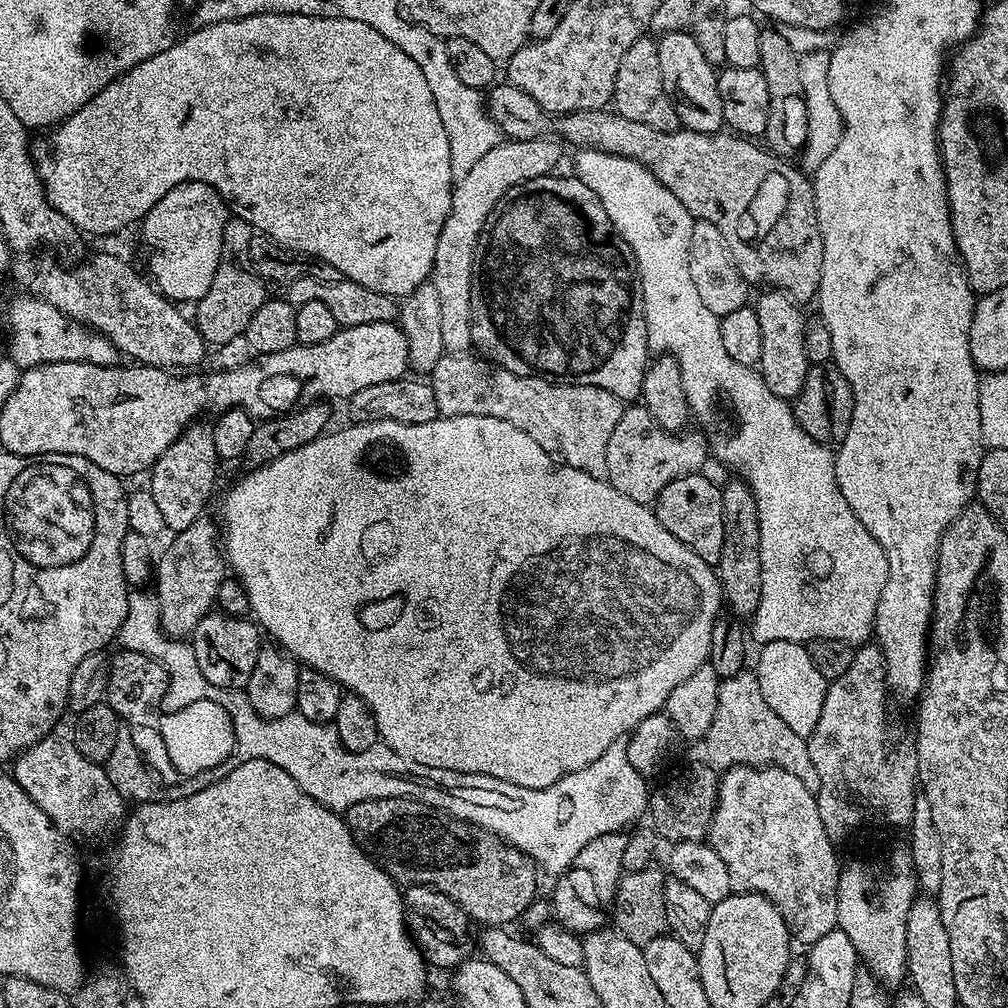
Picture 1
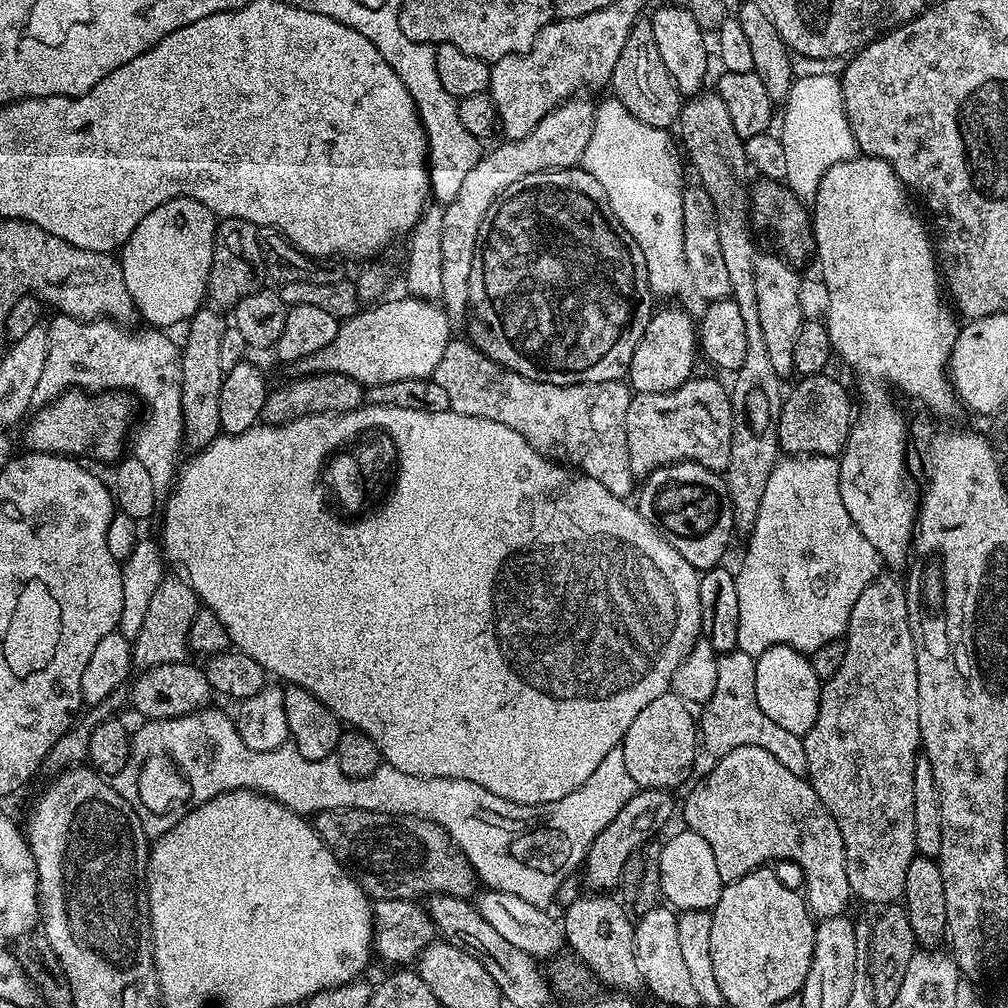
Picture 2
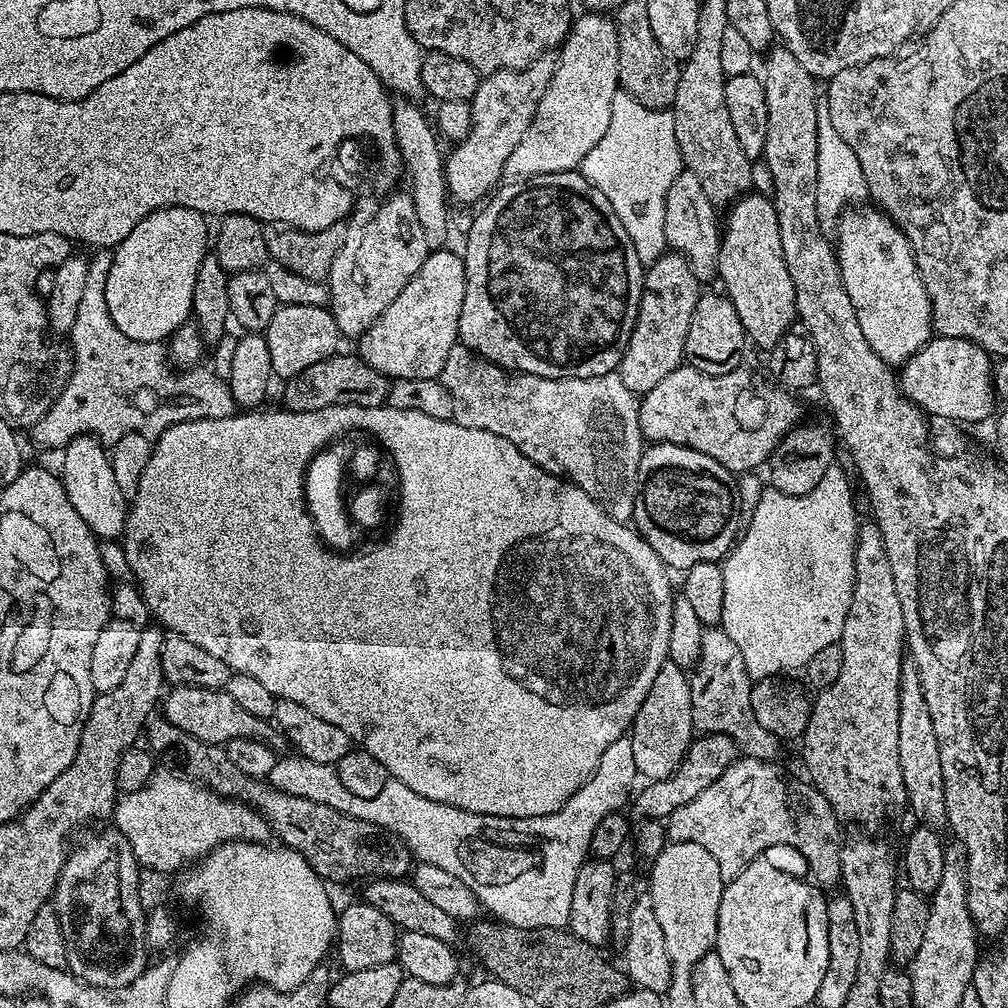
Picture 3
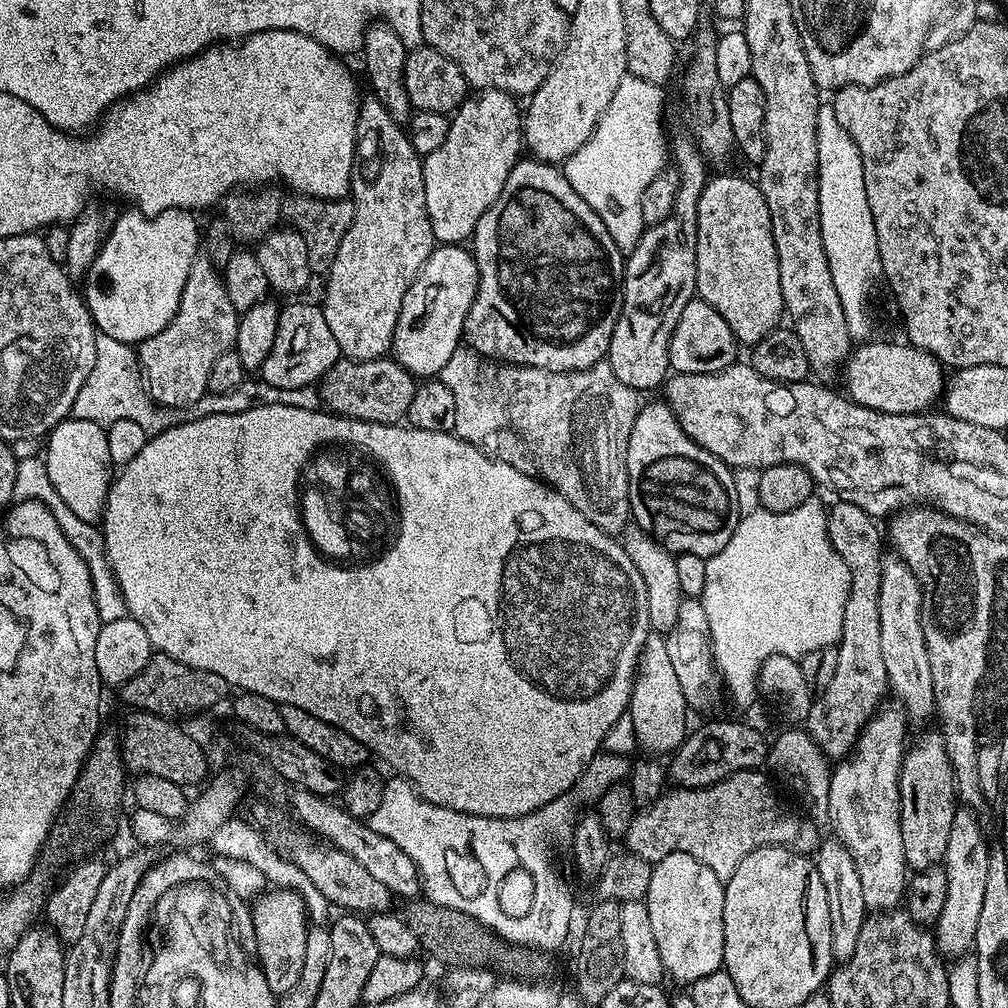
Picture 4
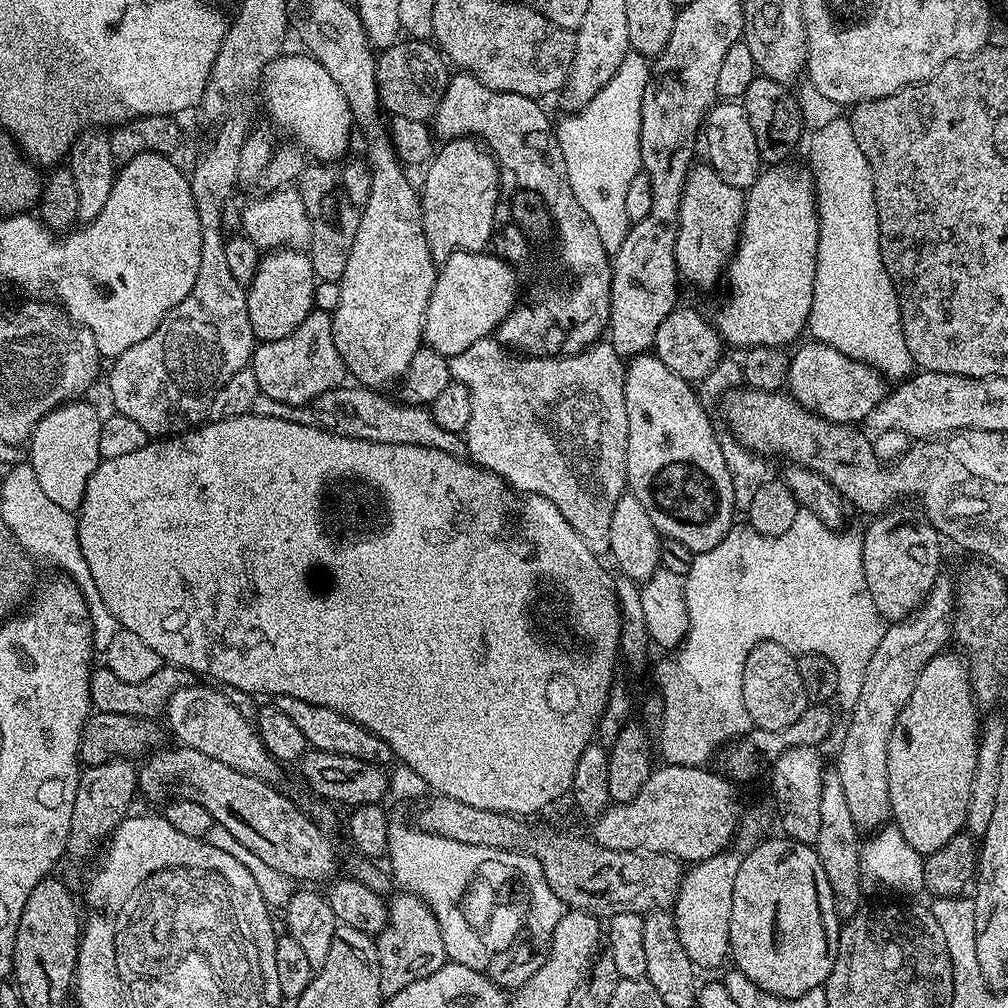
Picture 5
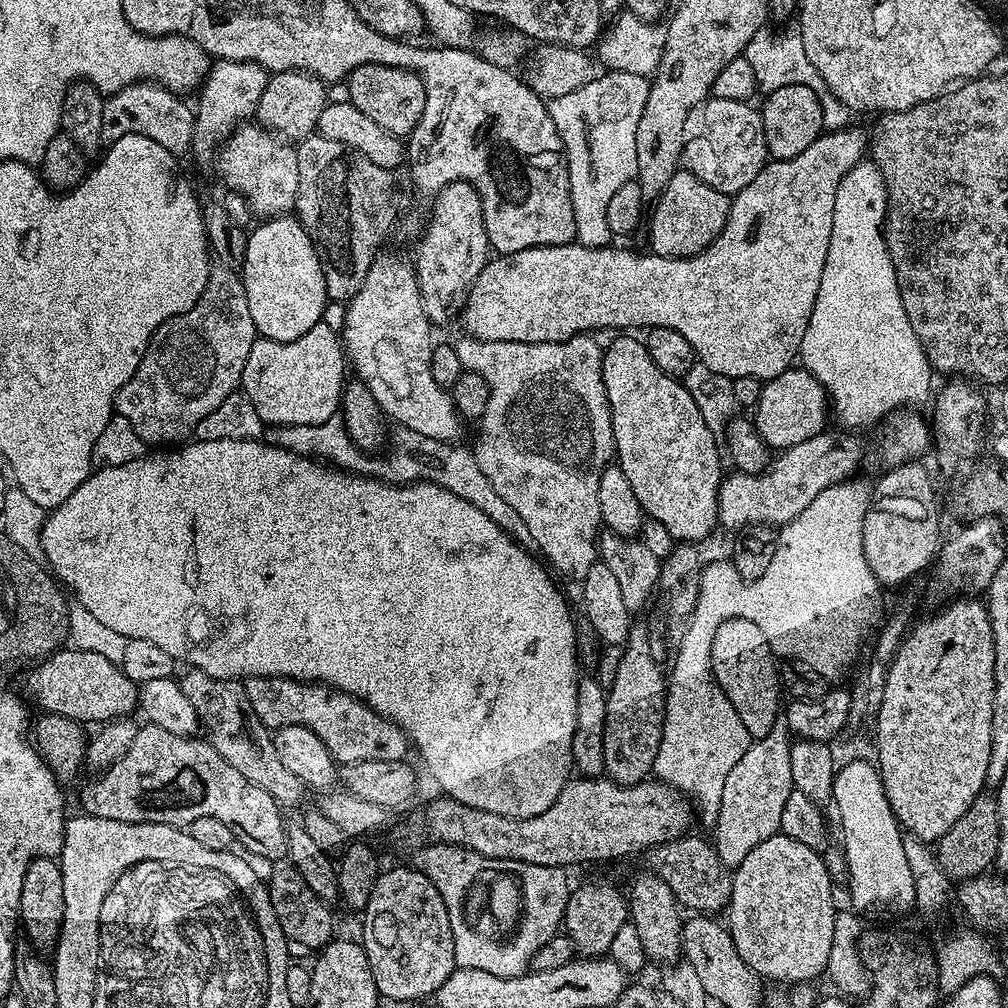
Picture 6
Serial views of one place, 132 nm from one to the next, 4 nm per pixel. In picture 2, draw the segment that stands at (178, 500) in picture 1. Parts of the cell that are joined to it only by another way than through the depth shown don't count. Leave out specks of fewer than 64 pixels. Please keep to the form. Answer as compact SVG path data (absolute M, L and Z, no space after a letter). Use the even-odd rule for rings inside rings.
M202 306L187 321L188 333L182 339L180 361L182 362L182 382L184 383L184 444L199 450L212 443L221 435L218 418L218 398L222 398L224 371L221 361L222 334L230 327L224 321L225 313L212 306Z

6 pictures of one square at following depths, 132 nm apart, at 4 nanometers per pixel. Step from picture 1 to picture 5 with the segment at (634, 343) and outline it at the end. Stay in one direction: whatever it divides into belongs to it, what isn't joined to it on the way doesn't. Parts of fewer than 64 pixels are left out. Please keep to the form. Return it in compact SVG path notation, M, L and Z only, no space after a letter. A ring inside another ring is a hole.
M457 71L449 79L442 102L436 107L434 132L443 138L479 138L491 149L500 166L501 193L496 206L495 243L504 247L503 259L513 266L528 264L536 256L536 301L532 308L513 308L496 327L494 339L513 353L524 356L576 356L605 335L610 318L612 261L598 238L598 230L594 230L594 222L586 218L586 210L578 206L578 198L574 198L570 190L562 146L556 141L553 121L548 121L540 104L539 99L531 96L495 92L469 72Z

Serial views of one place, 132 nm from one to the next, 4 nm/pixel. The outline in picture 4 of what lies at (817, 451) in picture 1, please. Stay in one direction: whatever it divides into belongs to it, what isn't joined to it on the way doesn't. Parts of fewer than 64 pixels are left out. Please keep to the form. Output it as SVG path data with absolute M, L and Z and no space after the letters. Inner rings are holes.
M625 74L622 82L618 82L618 90L614 90L614 98L610 98L610 106L606 106L602 118L598 118L590 138L562 164L564 177L570 186L574 186L586 206L590 206L598 218L602 218L606 230L610 230L610 238L614 238L614 246L625 254L638 246L646 227L642 218L642 194L646 194L646 186L650 186L653 178L664 171L670 156L666 136L664 140L664 91L661 85L646 82L646 78ZM816 498L807 500L802 502L802 506L785 512L771 512L759 506L753 507L753 512L745 511L740 517L730 542L726 542L726 546L722 546L722 550L718 550L718 554L707 557L706 586L698 599L701 606L706 610L706 622L710 622L712 658L723 687L726 689L727 699L729 696L740 708L744 708L747 704L752 704L755 700L758 700L756 675L760 673L760 667L762 662L766 662L766 658L771 656L799 658L810 650L831 648L839 641L842 634L842 614L846 614L846 602L850 594L850 570L846 570L846 562L842 562L838 550L834 550L834 546L830 542L828 537L828 514L825 505L820 505L818 500Z

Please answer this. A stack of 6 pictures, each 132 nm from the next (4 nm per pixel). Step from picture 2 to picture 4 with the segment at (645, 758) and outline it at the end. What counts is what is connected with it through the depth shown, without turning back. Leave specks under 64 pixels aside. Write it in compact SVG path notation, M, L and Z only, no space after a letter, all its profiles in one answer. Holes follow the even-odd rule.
M649 634L640 655L640 666L636 669L636 681L632 684L626 713L627 719L632 719L632 732L636 735L637 742L645 748L645 753L672 754L690 732L688 715L690 709L666 650L666 639L660 634Z

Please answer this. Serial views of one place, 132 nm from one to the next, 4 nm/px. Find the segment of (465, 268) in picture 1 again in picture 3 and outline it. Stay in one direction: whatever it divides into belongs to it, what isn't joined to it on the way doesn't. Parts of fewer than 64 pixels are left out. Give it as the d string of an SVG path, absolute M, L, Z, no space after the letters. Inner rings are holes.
M585 11L584 16L577 15L562 45L562 51L556 60L556 69L550 78L550 86L546 94L542 94L542 102L538 102L538 110L534 110L534 118L522 134L522 142L514 146L514 154L506 158L503 179L508 182L528 180L531 176L545 176L555 172L570 172L579 169L581 162L602 142L602 134L606 134L606 126L610 126L610 106L614 106L614 94L620 88L620 71L618 70L618 34L616 21L611 15Z

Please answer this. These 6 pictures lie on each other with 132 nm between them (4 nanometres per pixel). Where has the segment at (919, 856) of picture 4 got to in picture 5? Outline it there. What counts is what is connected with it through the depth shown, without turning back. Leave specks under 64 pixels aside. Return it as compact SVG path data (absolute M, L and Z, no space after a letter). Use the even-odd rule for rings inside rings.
M951 650L937 654L918 674L910 702L902 706L894 730L890 730L890 746L886 750L886 778L890 794L890 816L894 827L902 830L902 838L914 846L923 857L942 850L950 838L961 835L966 828L966 810L970 810L970 782L978 762L978 746L982 729L982 716L976 713L978 701L972 691L970 668Z

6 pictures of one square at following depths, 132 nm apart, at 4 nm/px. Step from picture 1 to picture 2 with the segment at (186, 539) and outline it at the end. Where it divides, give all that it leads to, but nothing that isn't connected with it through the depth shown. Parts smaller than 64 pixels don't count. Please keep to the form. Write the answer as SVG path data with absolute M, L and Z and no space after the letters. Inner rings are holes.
M165 578L150 598L150 610L146 610L146 622L142 622L142 630L134 638L132 662L137 669L178 664L187 657L184 655L189 655L190 626L202 605L200 597L196 595L196 591L187 579L179 579Z

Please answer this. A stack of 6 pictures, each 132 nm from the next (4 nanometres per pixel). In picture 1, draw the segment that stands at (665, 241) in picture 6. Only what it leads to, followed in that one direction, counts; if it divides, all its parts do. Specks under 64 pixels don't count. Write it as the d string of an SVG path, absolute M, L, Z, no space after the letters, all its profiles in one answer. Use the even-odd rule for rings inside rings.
M764 290L761 293L761 296L754 300L758 327L762 330L762 358L758 371L774 395L792 402L802 390L810 367L804 345L806 316L805 313L800 313L801 305L788 293L779 290Z

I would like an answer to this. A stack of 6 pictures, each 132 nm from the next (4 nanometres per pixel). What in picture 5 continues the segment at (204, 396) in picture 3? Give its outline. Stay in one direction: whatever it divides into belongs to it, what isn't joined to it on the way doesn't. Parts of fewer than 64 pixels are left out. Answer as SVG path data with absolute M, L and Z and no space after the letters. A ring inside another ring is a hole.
M341 386L326 390L315 406L293 406L283 404L274 398L261 395L256 400L255 415L266 418L282 418L283 420L299 420L302 424L314 424L346 438L358 438L383 444L413 444L423 448L433 448L454 457L465 451L466 444L455 432L442 430L438 422L434 422L431 411L419 404L406 404L386 400L379 391L363 386Z

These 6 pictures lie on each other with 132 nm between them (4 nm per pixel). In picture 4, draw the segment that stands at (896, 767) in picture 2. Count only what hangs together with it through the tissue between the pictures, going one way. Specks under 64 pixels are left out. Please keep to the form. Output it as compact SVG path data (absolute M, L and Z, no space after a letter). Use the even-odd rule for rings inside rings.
M837 499L835 503L833 508L827 509L828 537L834 550L838 550L842 562L846 562L846 570L850 570L850 594L846 602L846 614L842 614L842 634L838 641L838 667L834 670L830 686L819 689L818 695L813 699L808 711L806 731L813 742L823 750L825 756L843 758L852 751L860 731L864 729L868 719L885 703L884 695L887 697L890 692L886 665L882 658L882 626L878 622L878 586L882 586L882 562L886 555L886 544L882 539L881 525L879 528L876 525L879 523L873 516L866 514L866 510L854 506L854 502L842 499Z

